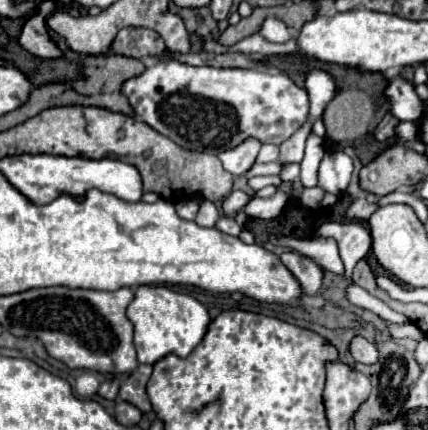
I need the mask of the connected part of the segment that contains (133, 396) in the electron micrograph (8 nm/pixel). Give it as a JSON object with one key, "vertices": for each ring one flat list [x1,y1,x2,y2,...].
{"vertices":[[141,363,127,379,125,383,121,385,119,389,119,399,121,401,127,401,135,407,139,407,143,413,149,413,151,411,151,403,149,403,149,397,145,393,145,385,149,381,149,375,151,375,151,365,145,365]]}

